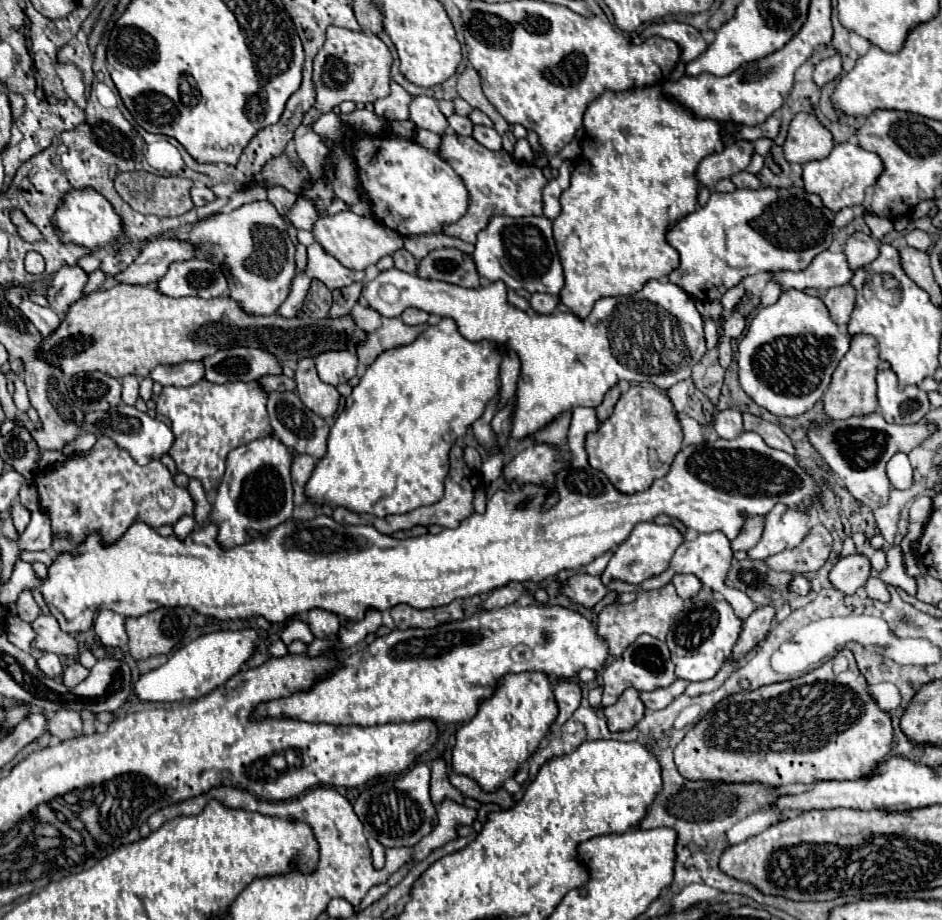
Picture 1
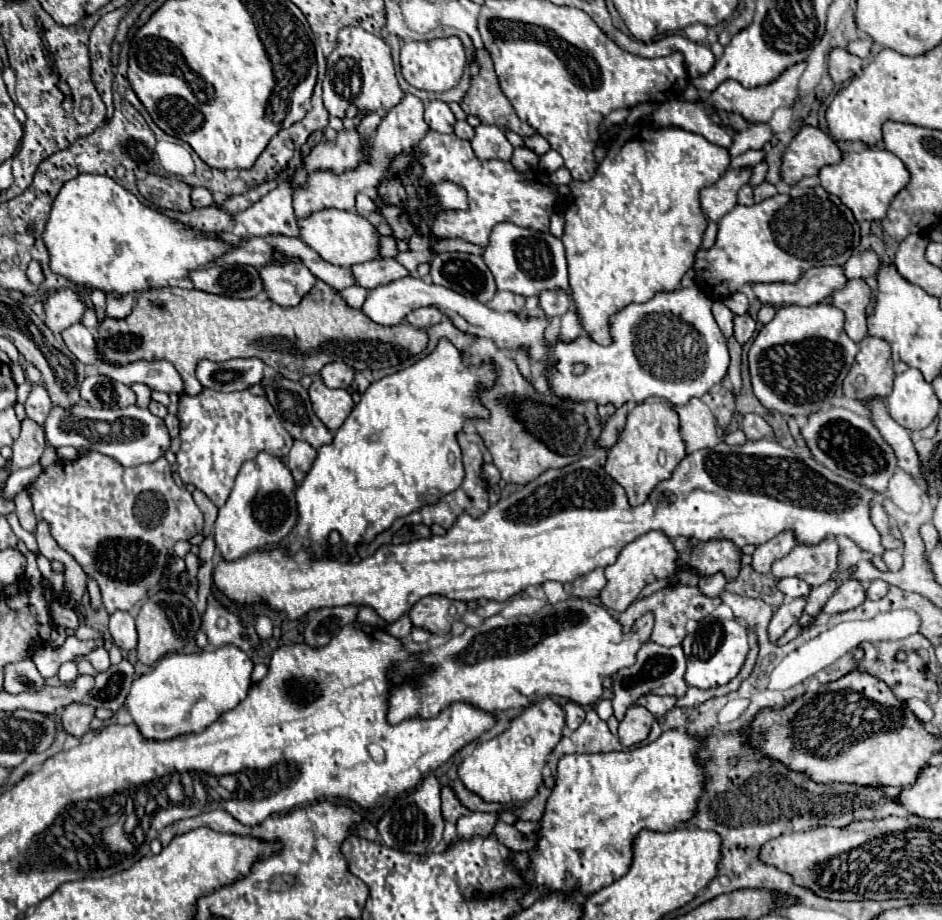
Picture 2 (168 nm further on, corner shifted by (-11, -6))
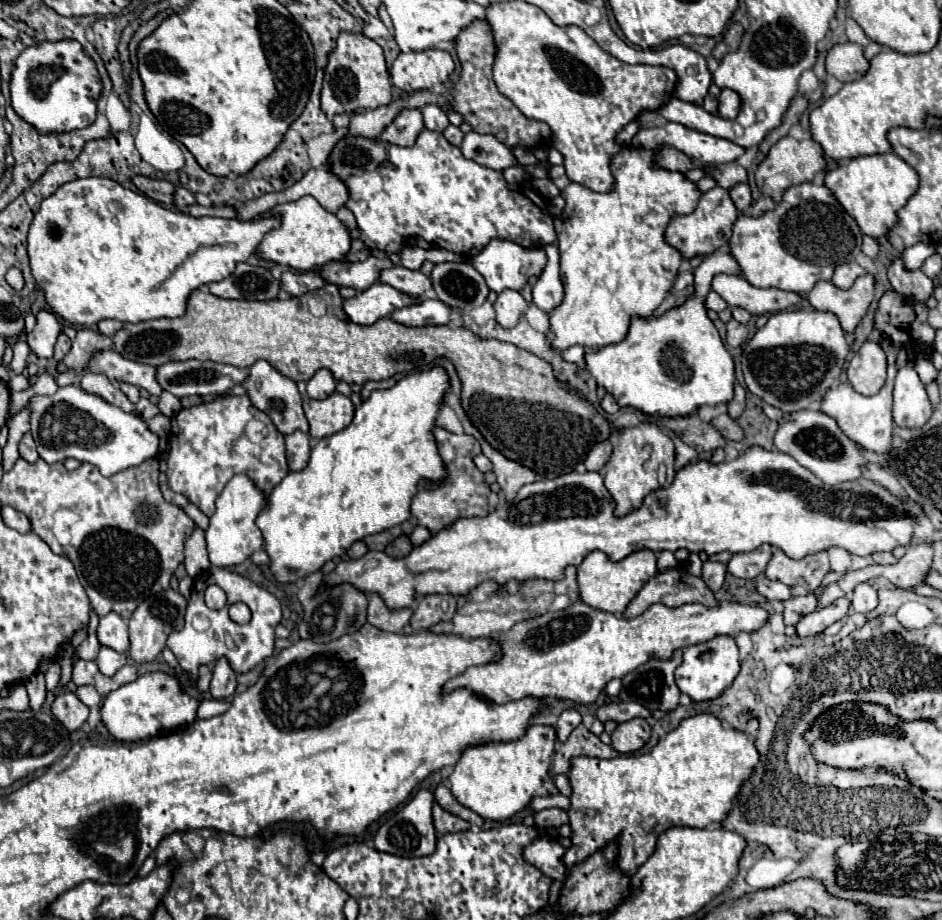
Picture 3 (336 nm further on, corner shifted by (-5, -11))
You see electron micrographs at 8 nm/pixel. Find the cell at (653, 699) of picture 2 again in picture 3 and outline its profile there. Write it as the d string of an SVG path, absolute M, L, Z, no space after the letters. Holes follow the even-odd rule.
M608 703L596 709L594 717L602 723L614 721L614 723L624 723L634 717L650 717L650 711L644 709L640 703Z

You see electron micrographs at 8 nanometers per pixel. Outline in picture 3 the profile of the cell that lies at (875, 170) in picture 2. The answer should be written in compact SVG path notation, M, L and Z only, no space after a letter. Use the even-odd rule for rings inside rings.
M896 153L856 157L826 173L826 187L832 189L846 213L856 219L862 233L872 239L880 239L894 229L898 211L916 193L918 183L918 173Z

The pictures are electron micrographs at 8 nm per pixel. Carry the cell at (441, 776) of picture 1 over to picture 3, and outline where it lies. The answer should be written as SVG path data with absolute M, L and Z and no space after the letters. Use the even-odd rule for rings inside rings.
M434 805L432 807L432 821L434 821L434 829L436 833L444 835L444 833L454 833L454 831L468 831L470 829L470 823L440 809L440 805Z

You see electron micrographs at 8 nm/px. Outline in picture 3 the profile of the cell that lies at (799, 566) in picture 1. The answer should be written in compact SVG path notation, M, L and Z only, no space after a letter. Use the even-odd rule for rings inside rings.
M776 549L768 567L766 577L772 581L782 581L786 585L804 585L816 591L822 577L830 571L826 551L808 555L804 559L790 559L782 549Z

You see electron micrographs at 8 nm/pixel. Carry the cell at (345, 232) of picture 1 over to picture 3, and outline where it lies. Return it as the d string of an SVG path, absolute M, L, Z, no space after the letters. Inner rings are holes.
M310 195L300 197L298 201L292 201L292 203L276 205L272 209L264 211L260 217L272 217L272 215L280 217L280 227L268 231L266 237L260 241L260 245L254 251L254 255L258 259L272 261L272 263L278 263L278 265L284 265L290 269L298 269L298 271L310 271L328 261L342 259L350 249L350 235L348 235L346 227L338 221L336 215L328 213Z

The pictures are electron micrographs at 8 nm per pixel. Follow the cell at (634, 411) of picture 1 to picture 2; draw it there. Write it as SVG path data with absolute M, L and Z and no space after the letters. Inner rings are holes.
M642 402L634 410L630 410L626 426L618 438L618 442L608 450L608 458L604 470L626 490L628 502L632 506L640 506L646 502L650 492L662 482L672 476L680 460L686 456L684 440L680 436L678 414L668 402ZM658 452L666 452L666 464L658 464Z

